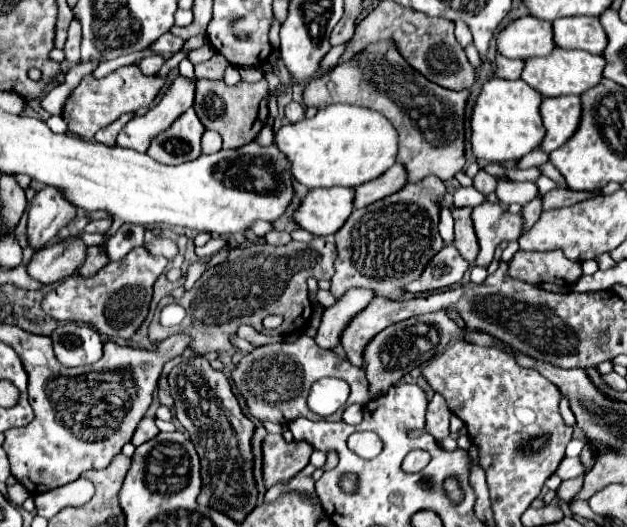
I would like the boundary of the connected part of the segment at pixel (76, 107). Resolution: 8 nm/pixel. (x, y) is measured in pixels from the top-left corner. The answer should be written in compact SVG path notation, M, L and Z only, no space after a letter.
M137 64L121 66L101 80L85 76L81 80L81 84L71 92L71 96L67 98L65 108L63 108L63 118L69 126L69 132L73 132L73 134L77 134L85 140L93 140L97 130L115 122L121 114L137 112L141 108L147 108L155 100L155 96L159 94L165 80L167 80L165 76L145 76L145 74L141 74Z

